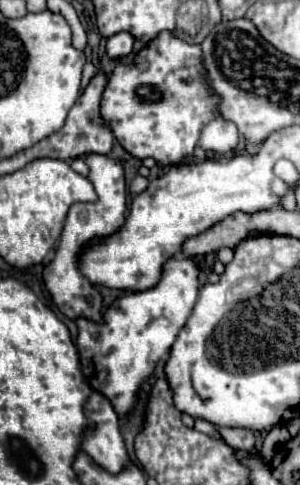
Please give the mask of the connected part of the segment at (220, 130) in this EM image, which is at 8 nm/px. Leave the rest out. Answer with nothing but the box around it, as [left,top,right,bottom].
[197,119,239,153]

